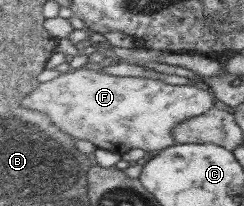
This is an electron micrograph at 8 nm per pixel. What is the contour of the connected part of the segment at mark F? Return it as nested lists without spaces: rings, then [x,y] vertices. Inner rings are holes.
[[[87,66],[42,83],[29,92],[23,105],[48,113],[56,127],[77,140],[89,140],[99,148],[126,154],[132,148],[159,152],[174,145],[176,125],[210,111],[217,104],[209,89],[201,85],[170,85],[148,78],[109,76],[95,66]]]

